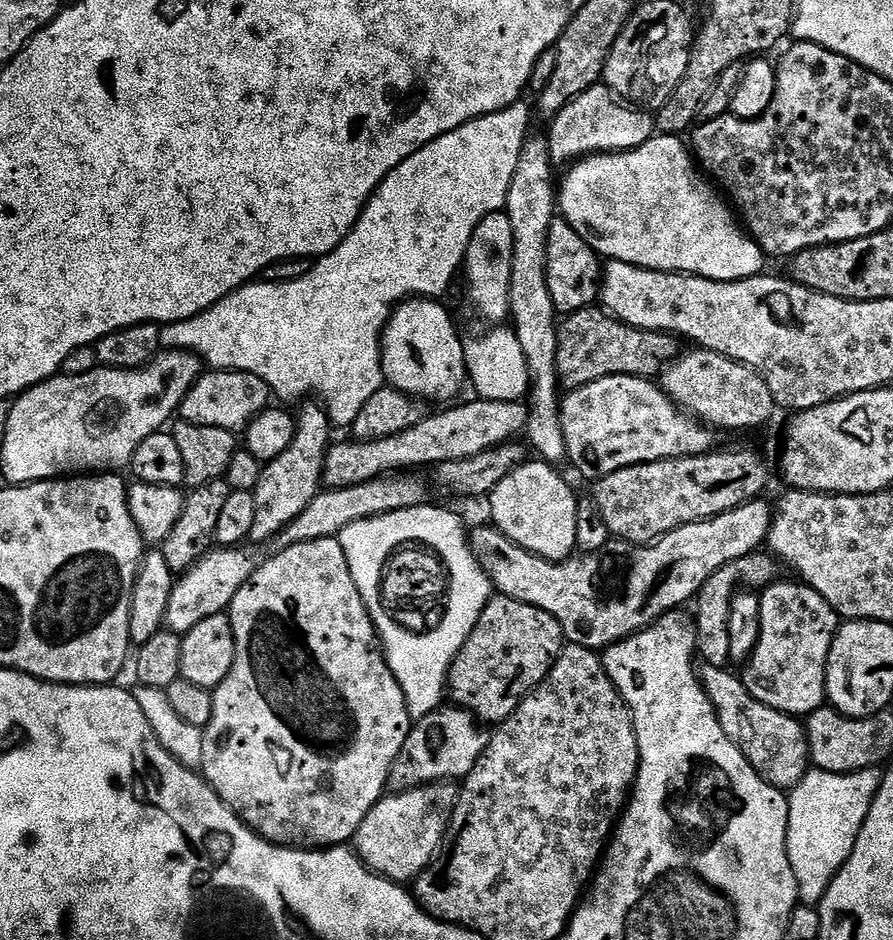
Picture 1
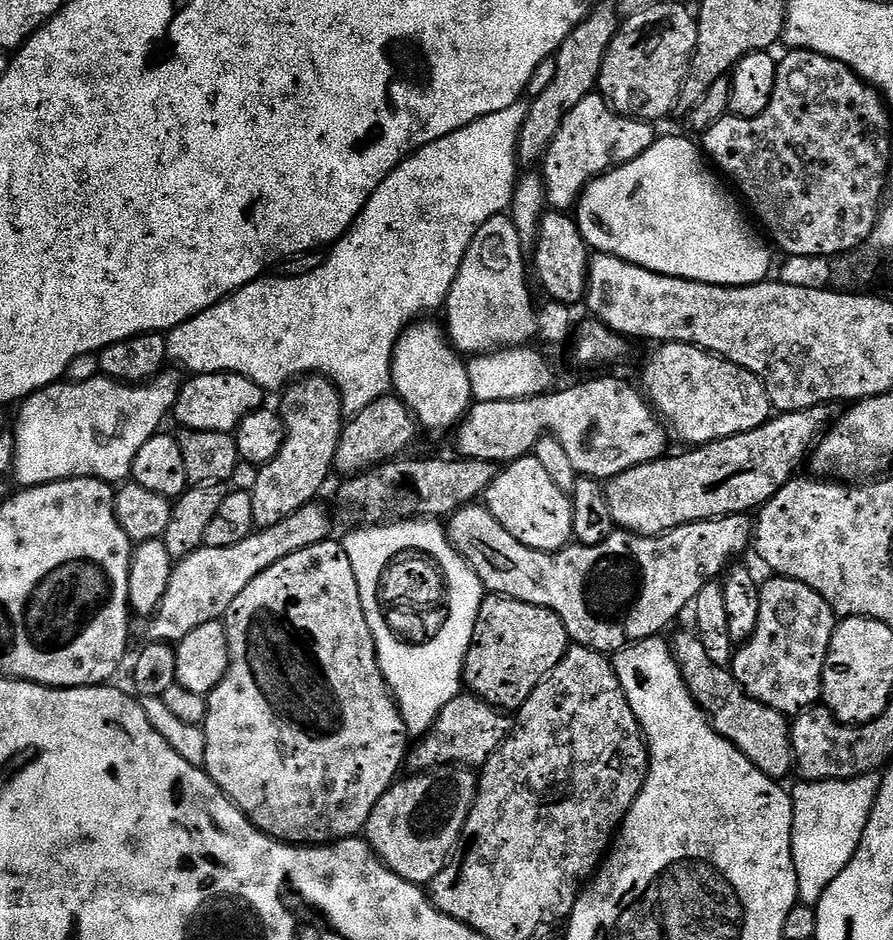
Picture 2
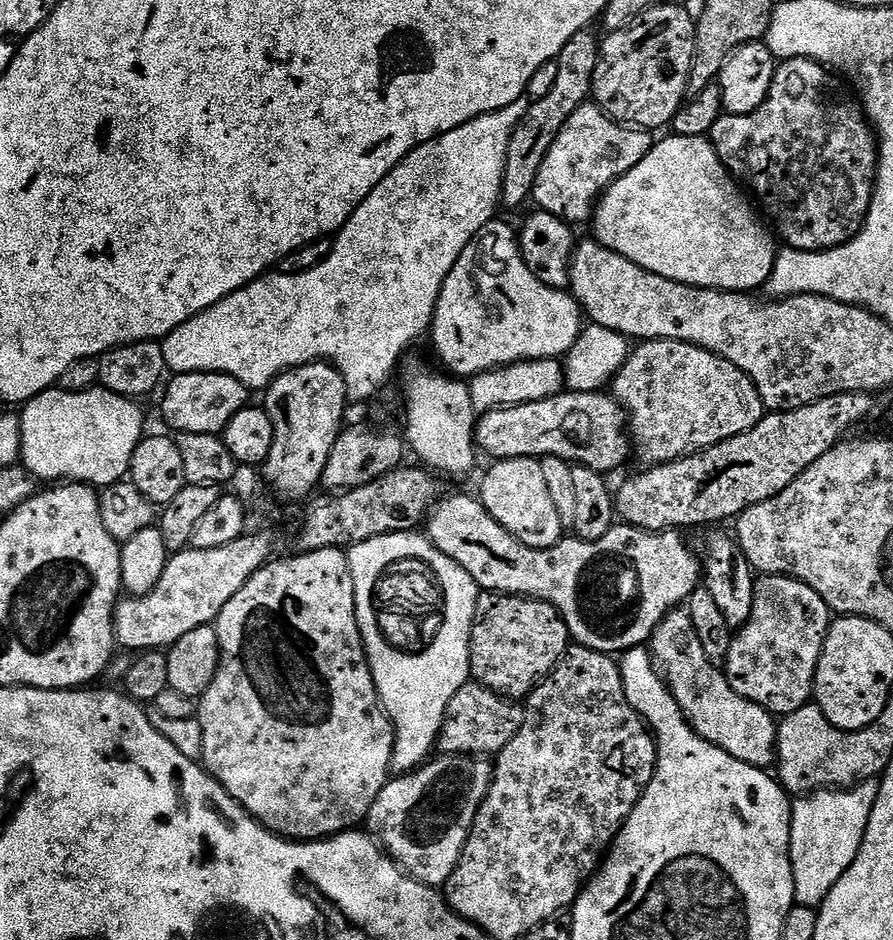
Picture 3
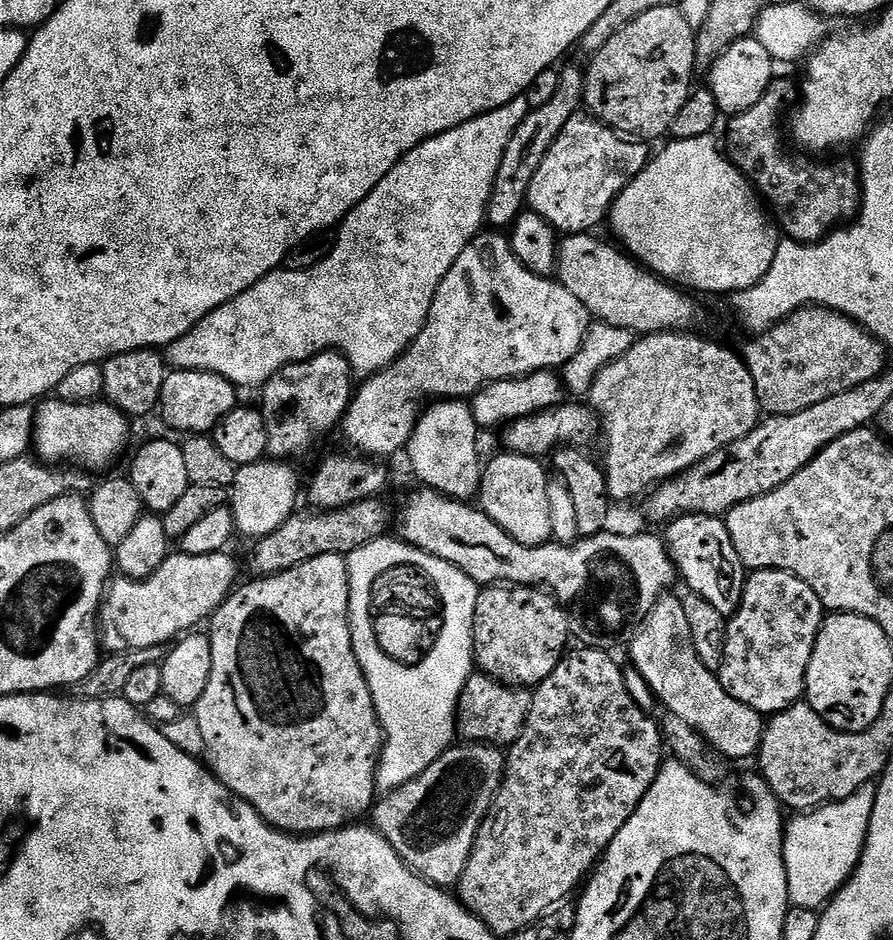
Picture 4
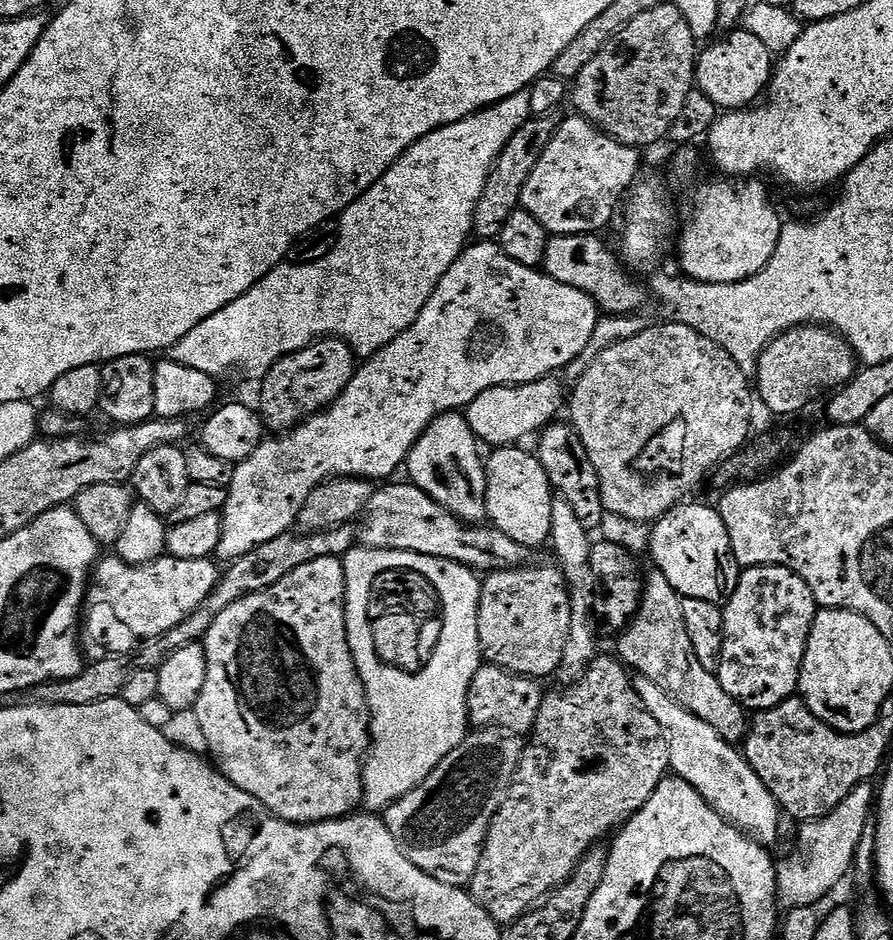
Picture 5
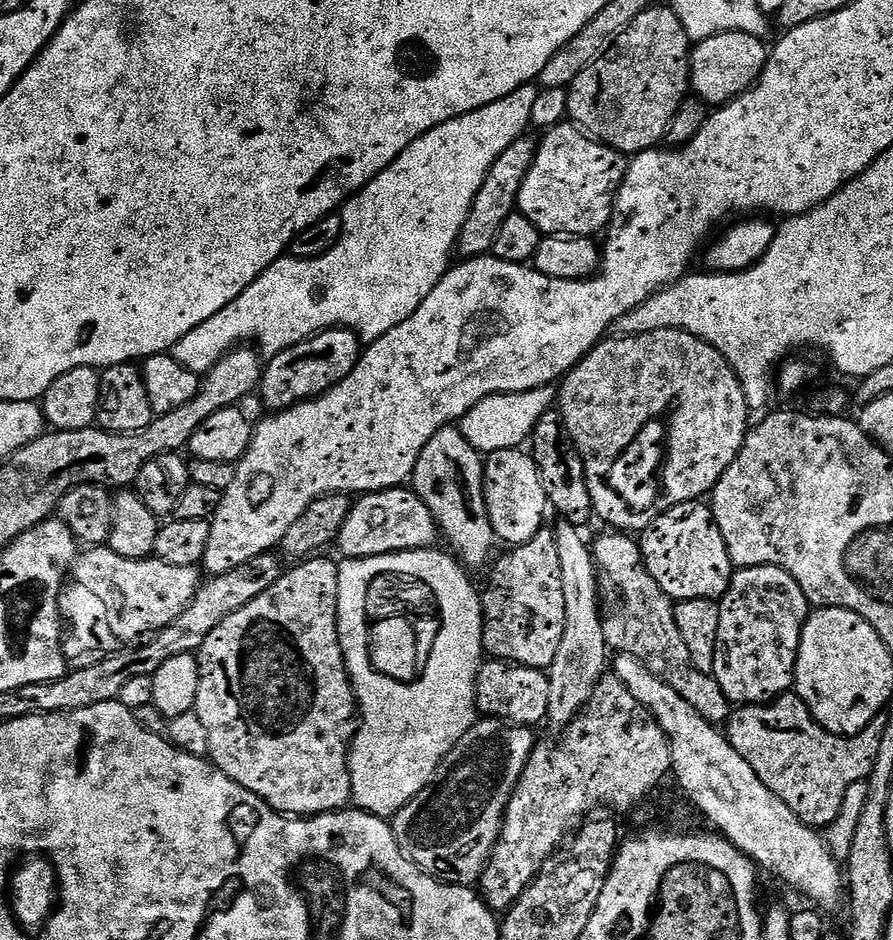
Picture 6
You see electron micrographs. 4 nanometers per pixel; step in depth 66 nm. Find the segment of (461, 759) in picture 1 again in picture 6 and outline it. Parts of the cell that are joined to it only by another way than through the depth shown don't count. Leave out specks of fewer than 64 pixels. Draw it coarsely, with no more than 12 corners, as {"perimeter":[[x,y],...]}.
{"perimeter":[[485,659],[476,706],[537,726],[550,710],[547,671]]}

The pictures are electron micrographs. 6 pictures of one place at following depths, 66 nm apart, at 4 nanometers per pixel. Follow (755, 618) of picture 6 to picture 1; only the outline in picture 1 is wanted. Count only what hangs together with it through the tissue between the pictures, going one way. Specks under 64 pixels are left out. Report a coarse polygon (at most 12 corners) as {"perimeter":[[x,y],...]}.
{"perimeter":[[803,582],[759,593],[746,690],[787,716],[825,707],[838,617]]}

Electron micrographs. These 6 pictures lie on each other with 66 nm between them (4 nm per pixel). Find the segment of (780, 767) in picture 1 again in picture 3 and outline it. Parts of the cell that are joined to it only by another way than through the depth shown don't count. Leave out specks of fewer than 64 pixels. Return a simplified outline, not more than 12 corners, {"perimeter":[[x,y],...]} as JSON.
{"perimeter":[[687,610],[662,618],[652,662],[703,740],[777,763],[777,717],[706,658]]}

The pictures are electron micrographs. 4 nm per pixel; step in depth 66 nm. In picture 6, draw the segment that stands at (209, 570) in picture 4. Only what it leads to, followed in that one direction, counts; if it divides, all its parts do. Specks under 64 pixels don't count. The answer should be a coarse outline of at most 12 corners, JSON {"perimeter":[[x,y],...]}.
{"perimeter":[[81,551],[65,657],[121,651],[190,606],[199,567]]}

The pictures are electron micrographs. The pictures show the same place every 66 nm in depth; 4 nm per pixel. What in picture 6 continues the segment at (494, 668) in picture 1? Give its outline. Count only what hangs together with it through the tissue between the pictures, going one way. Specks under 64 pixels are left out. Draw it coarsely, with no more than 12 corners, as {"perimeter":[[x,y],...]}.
{"perimeter":[[555,531],[494,564],[485,653],[548,669],[566,630]]}

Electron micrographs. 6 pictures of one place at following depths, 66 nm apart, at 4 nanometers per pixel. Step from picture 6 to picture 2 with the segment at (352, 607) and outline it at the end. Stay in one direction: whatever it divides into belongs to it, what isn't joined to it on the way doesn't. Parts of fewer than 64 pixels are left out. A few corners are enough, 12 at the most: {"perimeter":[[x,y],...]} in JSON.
{"perimeter":[[439,519],[357,526],[358,594],[448,602],[429,648],[378,624],[378,666],[409,733],[461,695],[486,595]]}

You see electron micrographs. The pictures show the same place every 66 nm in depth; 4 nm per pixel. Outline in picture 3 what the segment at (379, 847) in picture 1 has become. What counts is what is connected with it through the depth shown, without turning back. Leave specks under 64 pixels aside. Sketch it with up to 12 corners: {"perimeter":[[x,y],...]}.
{"perimeter":[[488,758],[389,779],[367,831],[443,889],[490,790]]}

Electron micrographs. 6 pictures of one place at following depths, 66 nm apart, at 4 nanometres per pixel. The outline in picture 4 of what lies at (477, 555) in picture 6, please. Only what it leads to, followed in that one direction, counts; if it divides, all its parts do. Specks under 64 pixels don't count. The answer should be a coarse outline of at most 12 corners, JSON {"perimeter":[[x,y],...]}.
{"perimeter":[[464,400],[421,411],[406,455],[425,489],[479,493],[478,425]]}

